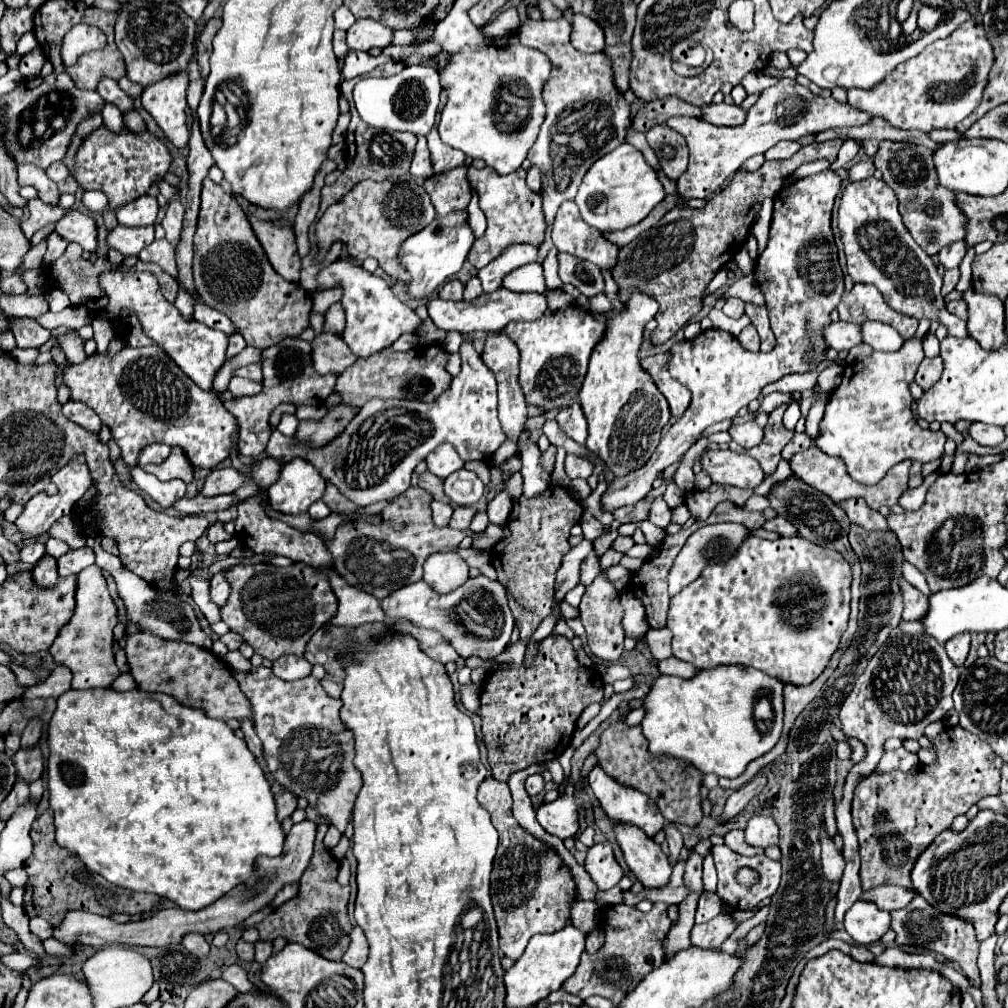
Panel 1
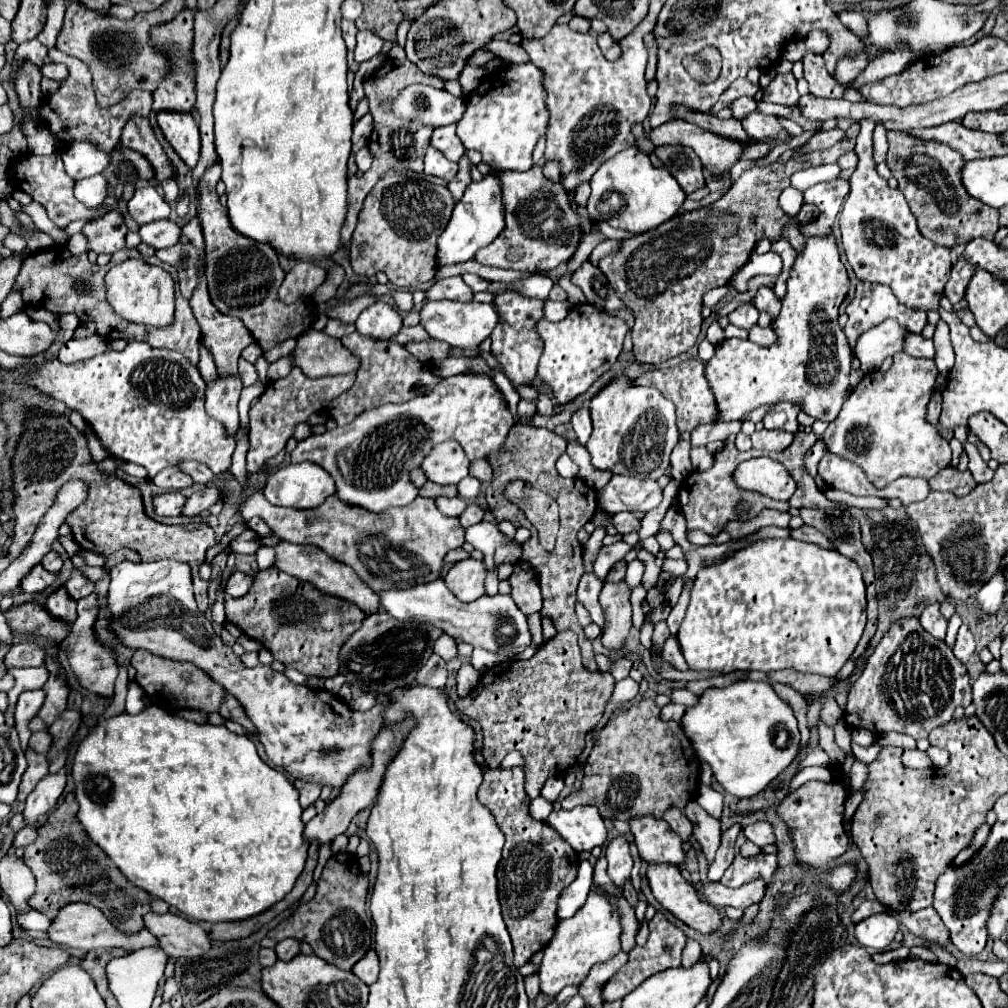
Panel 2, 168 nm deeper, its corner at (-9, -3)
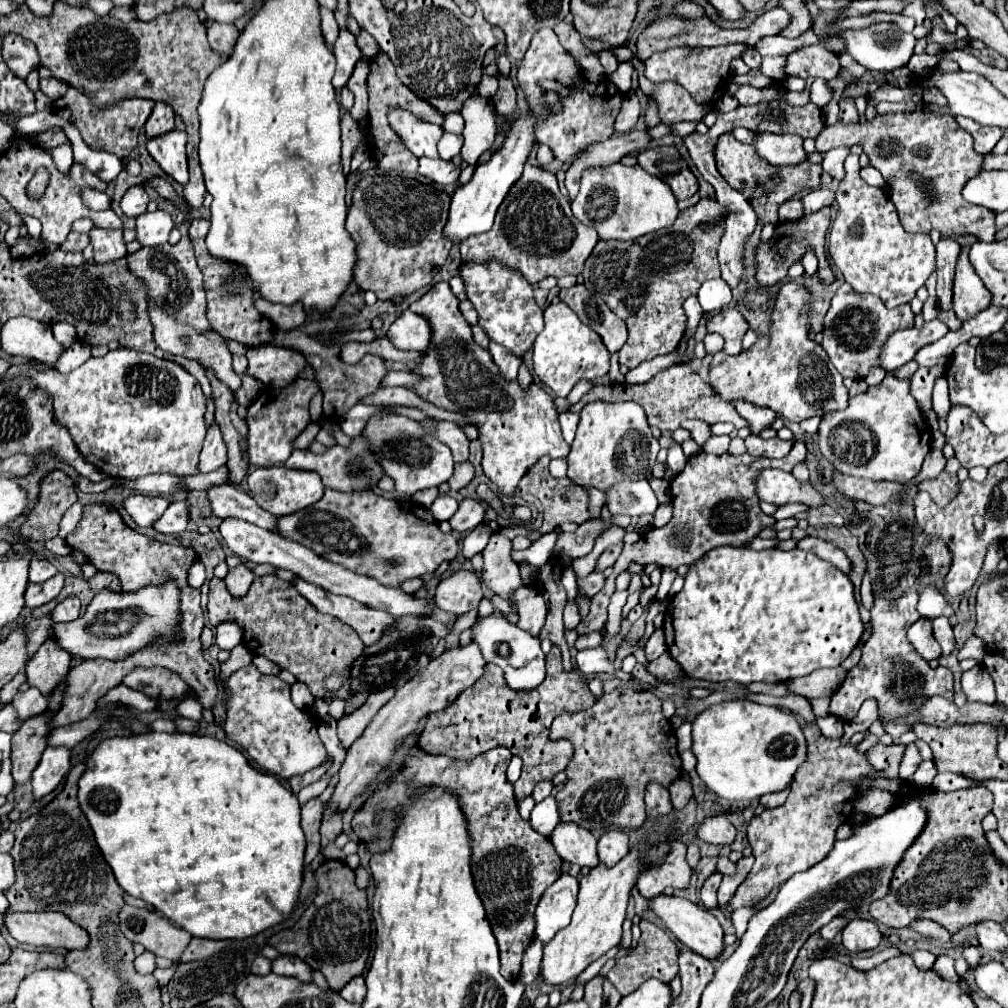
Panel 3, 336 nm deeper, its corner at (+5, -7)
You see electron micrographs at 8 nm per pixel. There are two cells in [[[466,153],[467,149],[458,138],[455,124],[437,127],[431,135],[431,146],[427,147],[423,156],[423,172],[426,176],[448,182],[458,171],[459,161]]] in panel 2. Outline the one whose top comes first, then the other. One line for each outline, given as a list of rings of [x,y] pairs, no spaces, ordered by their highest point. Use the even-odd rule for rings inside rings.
[[[455,124],[433,129],[433,135],[431,135],[431,147],[438,149],[438,151],[441,151],[441,153],[444,154],[446,159],[457,164],[459,164],[462,156],[465,156],[467,153],[467,149],[458,138]]]
[[[427,147],[423,156],[423,172],[426,176],[434,176],[447,182],[453,178],[458,171],[459,164],[452,163],[444,157],[444,154],[434,147]]]

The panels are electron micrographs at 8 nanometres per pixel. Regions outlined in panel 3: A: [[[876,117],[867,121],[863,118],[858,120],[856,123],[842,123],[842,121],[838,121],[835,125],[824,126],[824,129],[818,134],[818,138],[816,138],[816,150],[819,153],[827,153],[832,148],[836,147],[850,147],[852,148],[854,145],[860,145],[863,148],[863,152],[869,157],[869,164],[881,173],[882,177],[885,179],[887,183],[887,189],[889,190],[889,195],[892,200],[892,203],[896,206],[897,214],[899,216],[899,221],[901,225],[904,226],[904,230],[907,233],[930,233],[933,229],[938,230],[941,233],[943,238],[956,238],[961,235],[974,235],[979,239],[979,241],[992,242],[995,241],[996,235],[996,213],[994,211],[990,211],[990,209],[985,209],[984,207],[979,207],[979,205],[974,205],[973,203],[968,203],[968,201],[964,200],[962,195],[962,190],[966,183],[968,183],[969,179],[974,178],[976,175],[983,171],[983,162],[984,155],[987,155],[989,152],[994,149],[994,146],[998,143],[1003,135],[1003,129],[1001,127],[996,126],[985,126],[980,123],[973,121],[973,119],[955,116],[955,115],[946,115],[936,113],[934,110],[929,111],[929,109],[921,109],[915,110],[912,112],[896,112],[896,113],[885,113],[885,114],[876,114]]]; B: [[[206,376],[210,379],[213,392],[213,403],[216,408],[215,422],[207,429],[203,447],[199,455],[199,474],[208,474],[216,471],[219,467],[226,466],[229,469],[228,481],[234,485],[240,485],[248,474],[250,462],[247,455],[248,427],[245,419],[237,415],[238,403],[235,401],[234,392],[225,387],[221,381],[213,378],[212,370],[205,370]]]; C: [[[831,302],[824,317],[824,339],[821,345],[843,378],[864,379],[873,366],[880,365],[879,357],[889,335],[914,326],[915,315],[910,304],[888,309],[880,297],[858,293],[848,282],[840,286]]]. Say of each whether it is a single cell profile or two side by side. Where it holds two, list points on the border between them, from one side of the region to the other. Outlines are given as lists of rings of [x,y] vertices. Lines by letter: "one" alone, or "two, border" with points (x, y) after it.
A: two, border (955, 116), (955, 120), (972, 137), (972, 147), (983, 155)
B: two, border (215, 421), (226, 449), (225, 465)
C: one

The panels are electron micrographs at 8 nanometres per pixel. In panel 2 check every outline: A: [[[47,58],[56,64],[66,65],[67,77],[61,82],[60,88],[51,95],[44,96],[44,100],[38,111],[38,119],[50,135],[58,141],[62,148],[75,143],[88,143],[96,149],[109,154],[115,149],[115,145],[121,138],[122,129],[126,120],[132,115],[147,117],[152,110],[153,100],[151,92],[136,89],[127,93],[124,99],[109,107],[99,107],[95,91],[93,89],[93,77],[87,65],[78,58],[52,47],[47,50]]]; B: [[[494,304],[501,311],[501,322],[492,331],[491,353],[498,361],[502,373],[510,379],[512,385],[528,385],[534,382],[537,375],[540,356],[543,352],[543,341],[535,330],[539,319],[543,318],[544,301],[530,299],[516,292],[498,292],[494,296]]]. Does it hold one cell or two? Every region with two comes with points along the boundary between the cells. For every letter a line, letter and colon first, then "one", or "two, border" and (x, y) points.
A: one
B: one

